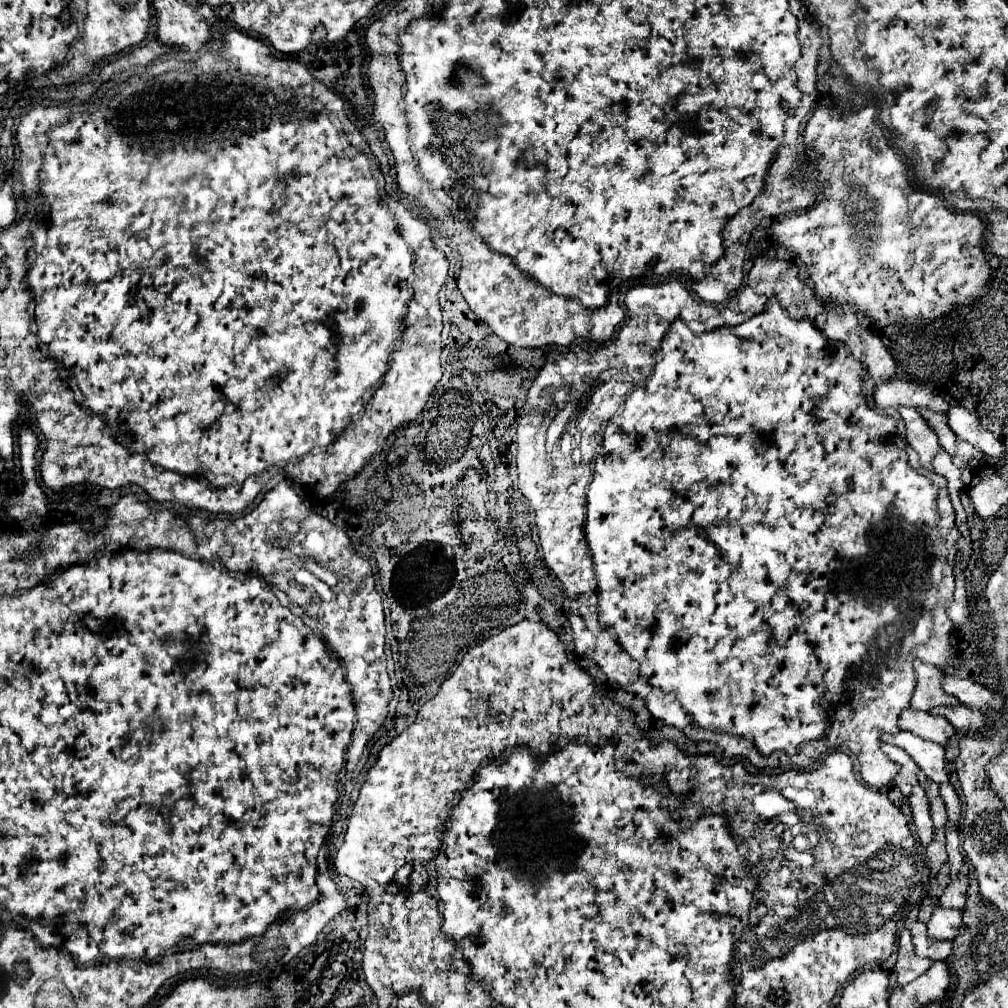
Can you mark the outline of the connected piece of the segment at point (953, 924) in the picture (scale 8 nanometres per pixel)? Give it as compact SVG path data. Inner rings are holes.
M937 906L931 920L927 922L927 932L931 940L953 940L959 934L961 926L961 912L947 910Z

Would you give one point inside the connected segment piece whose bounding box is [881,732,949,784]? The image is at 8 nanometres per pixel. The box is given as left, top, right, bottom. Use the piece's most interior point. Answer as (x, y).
(931, 757)

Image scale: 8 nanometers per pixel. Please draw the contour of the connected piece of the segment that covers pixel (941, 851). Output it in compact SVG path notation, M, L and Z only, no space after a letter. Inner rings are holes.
M935 830L933 842L929 846L925 846L925 854L929 856L931 862L931 874L935 876L939 872L939 868L947 862L947 852L945 852L945 832L943 830Z

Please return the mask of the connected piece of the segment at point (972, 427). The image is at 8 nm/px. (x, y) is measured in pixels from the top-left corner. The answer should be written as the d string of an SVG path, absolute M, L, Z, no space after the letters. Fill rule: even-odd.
M953 406L947 414L949 418L949 426L951 430L965 442L973 444L977 450L981 450L983 454L991 456L991 458L1003 458L1005 456L1005 446L1001 440L997 440L989 430L985 430L979 420L967 412L965 408Z

